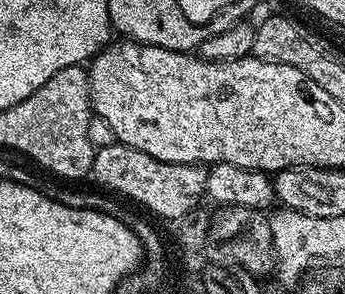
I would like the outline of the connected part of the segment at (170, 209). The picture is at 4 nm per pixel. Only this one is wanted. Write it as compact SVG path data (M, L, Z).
M109 142L97 149L94 154L93 179L98 179L106 189L119 197L127 196L138 204L143 204L150 212L163 216L166 220L177 222L193 211L205 195L207 174L209 169L205 165L173 164L160 162L144 150L136 150L127 144Z

